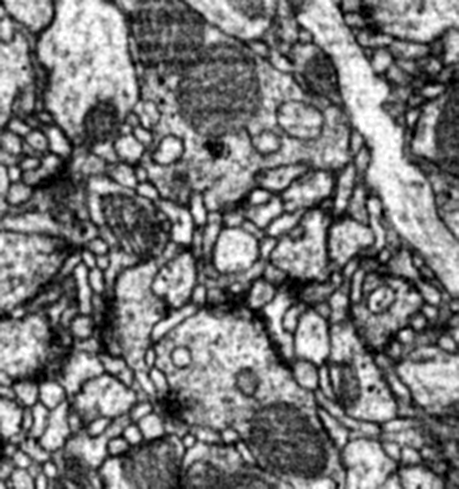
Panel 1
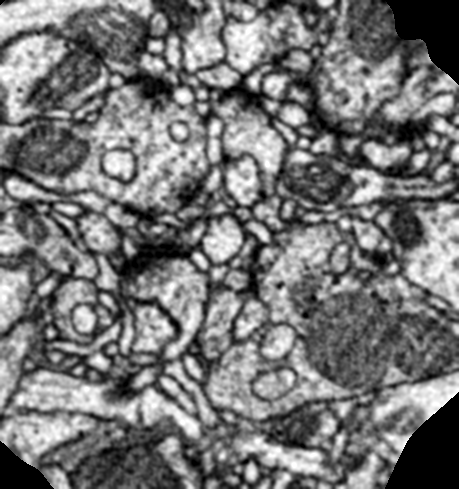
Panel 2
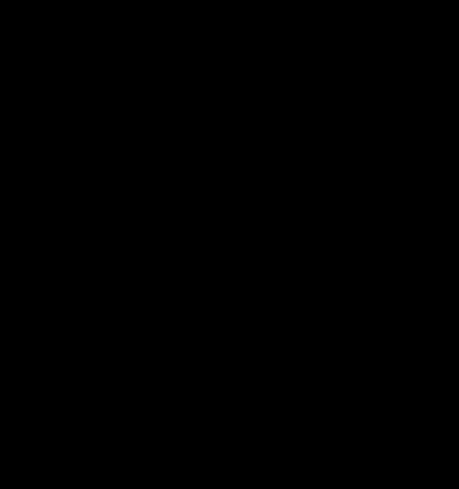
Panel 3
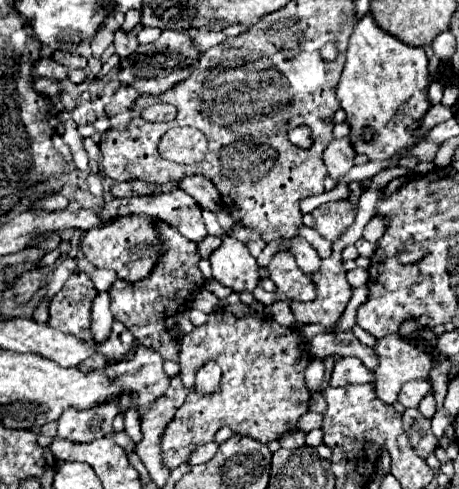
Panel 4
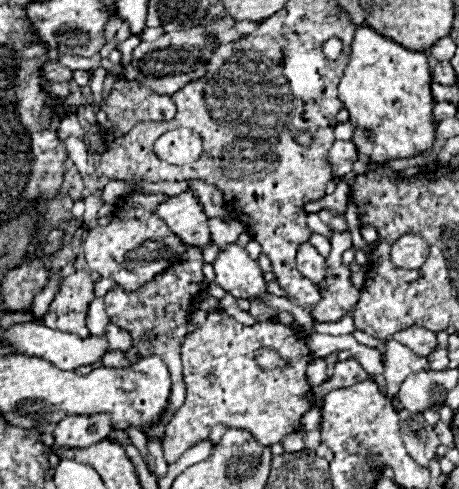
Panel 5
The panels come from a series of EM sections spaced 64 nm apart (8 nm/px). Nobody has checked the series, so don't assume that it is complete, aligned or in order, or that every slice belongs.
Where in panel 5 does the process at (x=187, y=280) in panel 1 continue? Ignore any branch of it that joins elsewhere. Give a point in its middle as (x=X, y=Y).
(x=257, y=93)

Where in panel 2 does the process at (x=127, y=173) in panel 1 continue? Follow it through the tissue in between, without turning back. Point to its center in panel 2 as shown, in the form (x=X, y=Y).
(x=367, y=212)

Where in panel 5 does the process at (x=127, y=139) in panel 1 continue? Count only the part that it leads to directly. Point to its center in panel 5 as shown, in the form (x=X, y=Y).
(x=342, y=156)

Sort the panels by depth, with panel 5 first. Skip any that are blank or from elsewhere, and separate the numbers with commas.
5, 4, 2, 1

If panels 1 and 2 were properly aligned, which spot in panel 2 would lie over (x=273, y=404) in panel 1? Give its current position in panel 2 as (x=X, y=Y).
(x=84, y=167)

